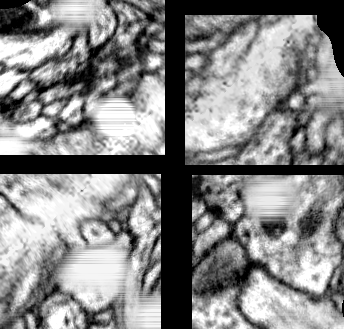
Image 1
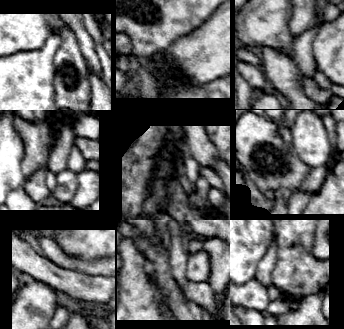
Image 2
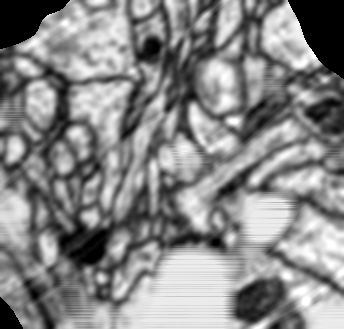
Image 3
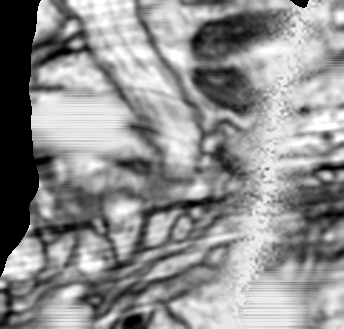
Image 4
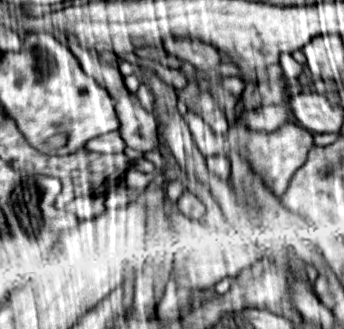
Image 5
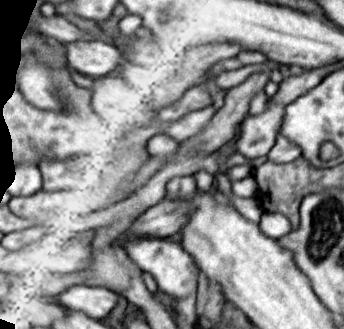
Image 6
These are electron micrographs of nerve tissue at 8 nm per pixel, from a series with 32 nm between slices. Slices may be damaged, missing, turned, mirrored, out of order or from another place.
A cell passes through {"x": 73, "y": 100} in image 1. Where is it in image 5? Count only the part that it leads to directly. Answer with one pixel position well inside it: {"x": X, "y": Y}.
{"x": 205, "y": 104}

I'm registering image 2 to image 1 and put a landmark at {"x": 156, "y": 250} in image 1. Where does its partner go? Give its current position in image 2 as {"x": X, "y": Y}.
{"x": 24, "y": 235}

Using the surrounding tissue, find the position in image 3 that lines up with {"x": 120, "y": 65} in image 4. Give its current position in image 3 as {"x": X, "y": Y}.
{"x": 335, "y": 235}

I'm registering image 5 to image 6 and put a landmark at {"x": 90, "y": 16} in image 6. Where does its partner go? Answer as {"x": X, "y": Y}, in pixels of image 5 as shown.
{"x": 328, "y": 74}

